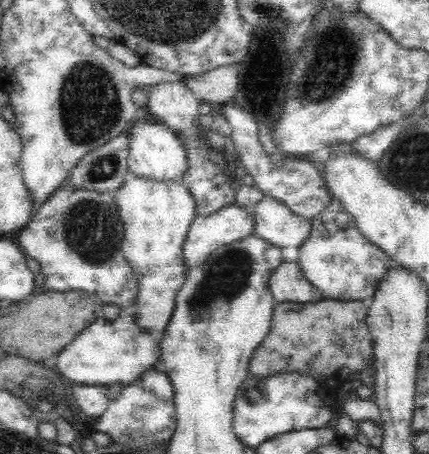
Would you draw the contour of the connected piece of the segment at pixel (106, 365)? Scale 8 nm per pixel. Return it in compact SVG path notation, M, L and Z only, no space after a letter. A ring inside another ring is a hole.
M135 306L120 309L120 316L115 321L108 322L99 315L98 320L95 320L88 328L77 334L69 344L65 344L61 348L56 357L54 370L59 373L59 376L67 380L69 384L104 385L108 387L115 383L129 384L133 382L143 370L147 370L151 366L154 367L157 358L160 357L160 353L155 352L155 339L147 333L147 330L142 330L137 326L134 320L135 316Z

